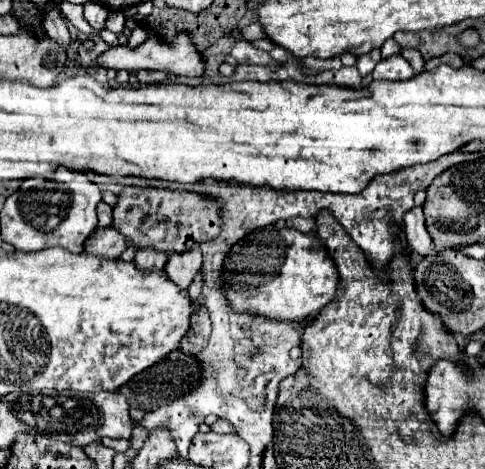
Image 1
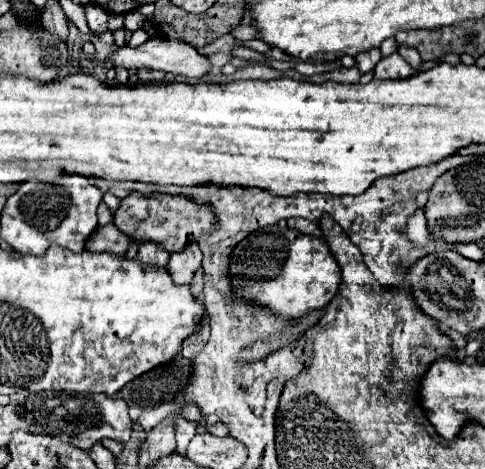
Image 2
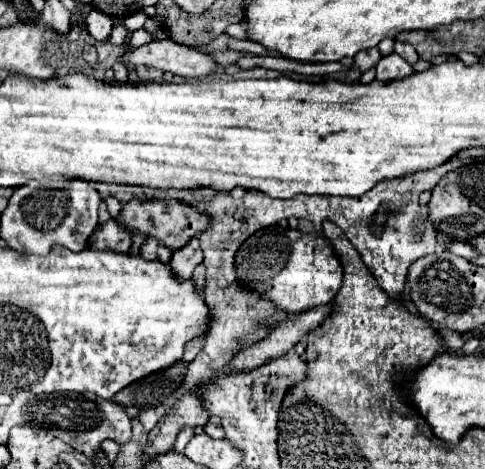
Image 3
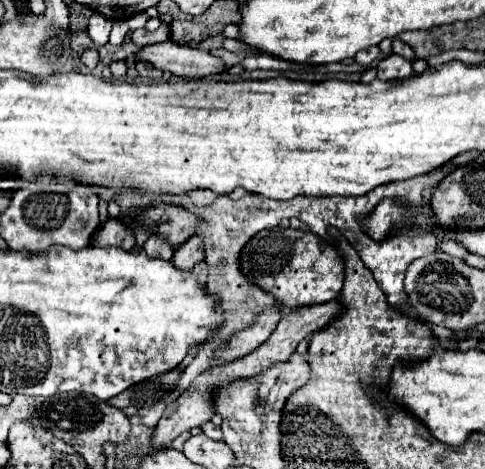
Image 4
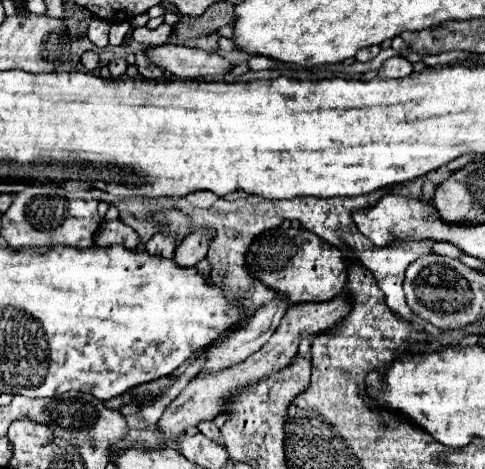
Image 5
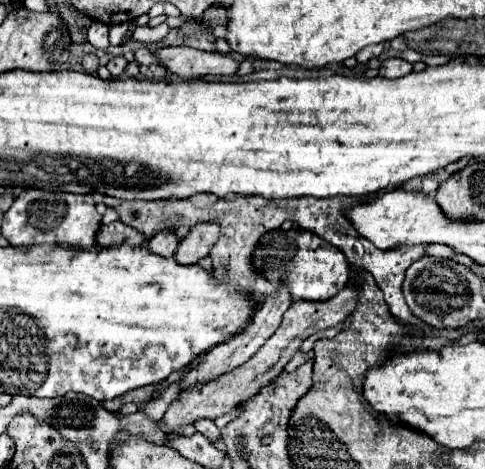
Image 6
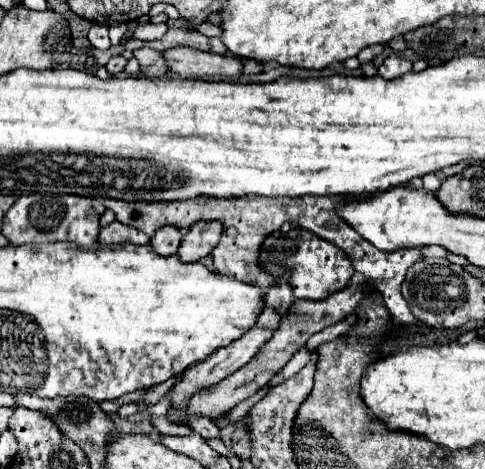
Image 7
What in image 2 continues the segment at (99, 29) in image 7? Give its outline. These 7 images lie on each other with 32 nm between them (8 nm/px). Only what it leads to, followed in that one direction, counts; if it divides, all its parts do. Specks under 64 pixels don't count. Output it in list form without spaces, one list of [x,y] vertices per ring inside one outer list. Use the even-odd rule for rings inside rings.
[[[90,4],[86,6],[86,20],[88,20],[88,26],[94,34],[102,34],[106,32],[106,22],[108,22],[108,12],[104,12],[102,8],[96,8],[96,4]]]

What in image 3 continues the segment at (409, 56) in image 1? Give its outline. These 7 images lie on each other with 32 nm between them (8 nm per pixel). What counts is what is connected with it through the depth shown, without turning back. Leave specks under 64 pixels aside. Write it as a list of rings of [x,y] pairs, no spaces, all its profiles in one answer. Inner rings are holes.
[[[396,42],[396,46],[394,46],[394,52],[398,52],[402,58],[406,58],[412,66],[420,60],[418,58],[418,54],[414,52],[414,48],[412,46],[408,46],[408,44],[402,44],[402,42]]]

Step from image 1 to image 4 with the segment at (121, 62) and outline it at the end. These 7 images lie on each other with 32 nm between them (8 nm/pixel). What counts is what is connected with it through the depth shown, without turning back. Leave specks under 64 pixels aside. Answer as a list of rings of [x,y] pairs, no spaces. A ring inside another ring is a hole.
[[[172,40],[142,46],[134,54],[134,62],[152,64],[158,70],[170,72],[182,78],[204,78],[210,74],[218,74],[224,70],[224,62],[216,56],[190,46],[180,46]]]

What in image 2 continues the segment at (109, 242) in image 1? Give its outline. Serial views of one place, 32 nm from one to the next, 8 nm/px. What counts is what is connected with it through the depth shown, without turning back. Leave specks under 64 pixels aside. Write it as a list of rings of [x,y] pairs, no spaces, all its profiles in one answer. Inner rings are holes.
[[[110,222],[108,226],[96,228],[96,232],[92,232],[92,236],[88,238],[86,250],[88,252],[110,252],[116,256],[122,256],[122,252],[128,250],[130,238],[126,234],[120,234],[120,230],[114,228],[114,224]]]

